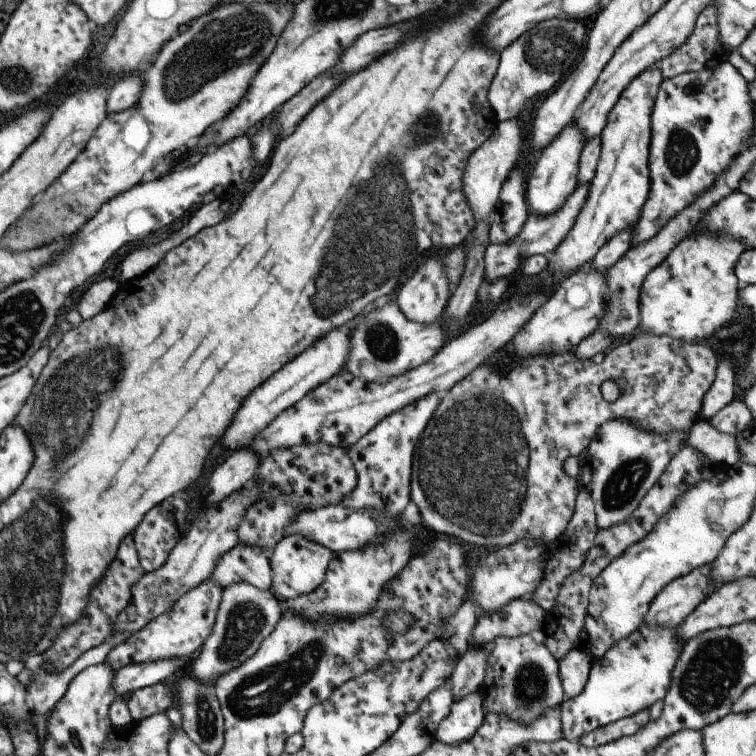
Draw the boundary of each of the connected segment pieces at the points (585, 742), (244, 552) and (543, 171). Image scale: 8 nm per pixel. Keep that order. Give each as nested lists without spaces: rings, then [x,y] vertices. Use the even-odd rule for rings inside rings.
[[[639,711],[630,717],[616,720],[591,732],[583,733],[579,735],[577,742],[585,748],[604,745],[622,736],[635,734],[648,721],[648,711]]]
[[[238,542],[229,552],[218,558],[209,577],[216,580],[222,588],[237,581],[245,581],[259,590],[269,590],[272,581],[269,554],[269,551],[261,547]]]
[[[574,122],[565,125],[555,139],[537,152],[537,162],[533,163],[531,176],[526,180],[525,198],[529,215],[551,215],[563,206],[578,184],[578,156],[586,138]]]

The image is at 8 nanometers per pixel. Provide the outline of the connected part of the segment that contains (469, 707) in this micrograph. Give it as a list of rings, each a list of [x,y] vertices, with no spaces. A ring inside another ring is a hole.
[[[478,693],[453,701],[447,716],[437,725],[434,738],[446,745],[470,739],[483,720],[482,702]]]

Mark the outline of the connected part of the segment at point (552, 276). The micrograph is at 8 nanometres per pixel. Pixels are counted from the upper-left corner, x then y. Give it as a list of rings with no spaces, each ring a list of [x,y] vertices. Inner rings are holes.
[[[657,64],[651,65],[647,70],[640,72],[623,89],[619,98],[615,101],[614,107],[609,111],[605,126],[600,132],[600,153],[596,164],[593,178],[589,182],[588,193],[584,205],[579,211],[577,218],[572,224],[571,230],[568,230],[567,236],[554,248],[553,252],[545,253],[546,268],[543,269],[534,278],[537,290],[546,291],[555,290],[565,277],[573,274],[585,261],[592,260],[597,249],[610,237],[616,235],[616,232],[624,228],[631,228],[637,222],[640,210],[645,204],[649,192],[648,177],[648,148],[650,139],[650,114],[656,97],[656,92],[662,76]]]

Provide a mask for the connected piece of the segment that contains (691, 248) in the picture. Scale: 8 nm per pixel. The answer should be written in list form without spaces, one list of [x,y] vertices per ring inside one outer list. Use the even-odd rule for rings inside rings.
[[[711,231],[699,235],[687,234],[672,251],[643,279],[638,301],[639,324],[637,335],[670,336],[675,340],[692,343],[714,334],[725,322],[734,316],[738,280],[733,272],[733,265],[738,261],[744,246],[738,240],[727,235],[715,236]]]

